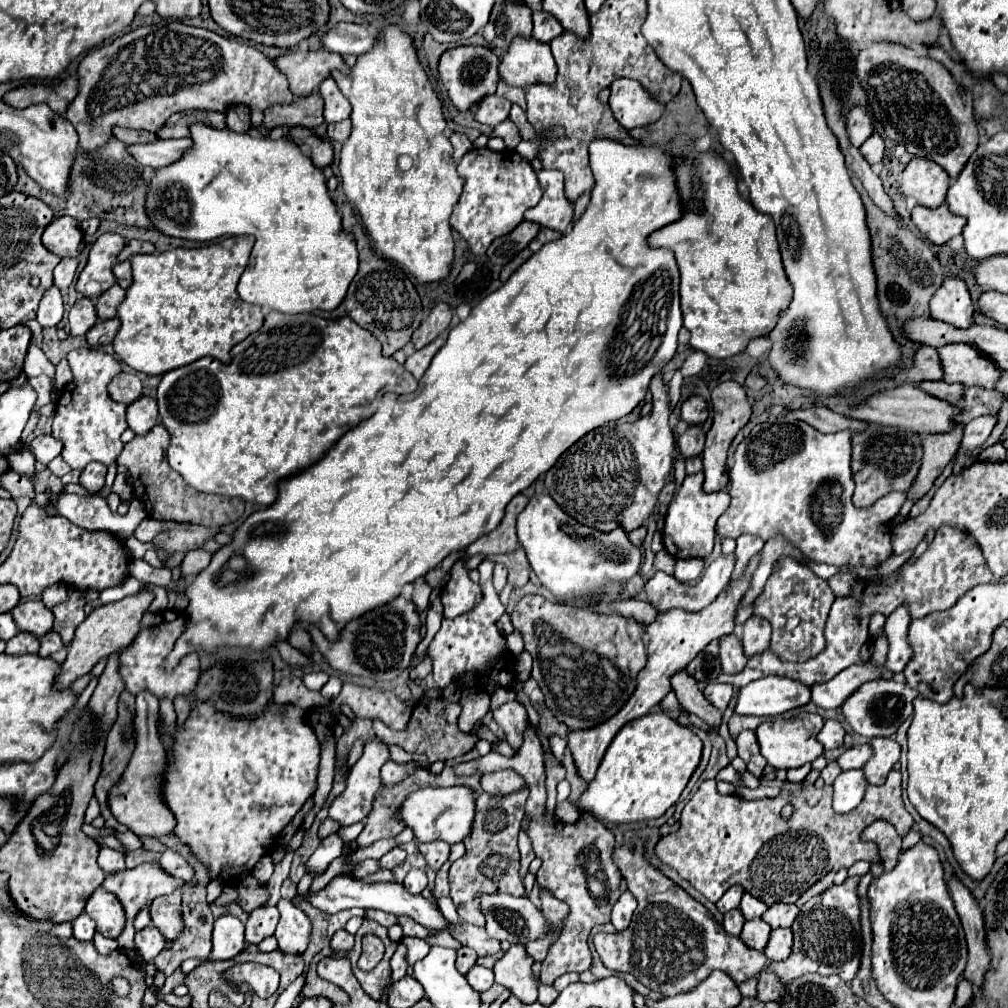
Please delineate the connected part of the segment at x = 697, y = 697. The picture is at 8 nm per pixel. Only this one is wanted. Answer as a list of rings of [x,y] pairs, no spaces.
[[[681,670],[681,672],[677,672],[677,674],[671,676],[671,686],[673,686],[673,692],[677,694],[679,704],[681,704],[687,712],[697,714],[699,718],[703,718],[705,722],[709,722],[709,724],[715,726],[715,728],[719,726],[723,712],[717,710],[715,706],[711,706],[711,704],[705,700],[703,692],[699,690],[699,684],[697,684],[685,670]]]

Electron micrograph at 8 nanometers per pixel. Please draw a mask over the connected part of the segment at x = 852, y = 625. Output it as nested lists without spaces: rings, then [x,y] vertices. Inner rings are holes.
[[[941,526],[937,530],[937,536],[933,538],[933,542],[929,544],[929,548],[917,560],[905,562],[901,566],[899,574],[889,578],[887,584],[883,584],[879,580],[867,580],[867,582],[855,580],[849,596],[835,598],[829,620],[825,624],[827,646],[821,654],[817,654],[815,658],[809,658],[807,662],[793,664],[793,662],[783,662],[771,650],[765,650],[765,654],[755,654],[753,658],[749,658],[743,672],[733,674],[733,676],[721,672],[719,683],[729,683],[733,684],[735,688],[737,686],[741,688],[753,680],[775,674],[775,676],[787,676],[787,678],[805,682],[807,686],[823,684],[823,682],[831,680],[833,676],[837,676],[847,666],[863,664],[859,650],[865,644],[867,626],[869,626],[869,620],[875,612],[889,616],[897,606],[907,606],[911,620],[925,618],[931,612],[941,612],[941,610],[951,608],[969,588],[977,586],[977,584],[987,584],[987,582],[993,582],[993,574],[989,572],[985,558],[981,554],[981,548],[977,546],[975,538],[969,532],[959,530],[955,526]]]

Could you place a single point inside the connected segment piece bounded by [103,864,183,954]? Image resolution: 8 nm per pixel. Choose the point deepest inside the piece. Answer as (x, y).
(136, 889)

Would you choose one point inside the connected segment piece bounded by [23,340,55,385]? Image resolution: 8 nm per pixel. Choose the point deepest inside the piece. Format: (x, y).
(36, 362)

